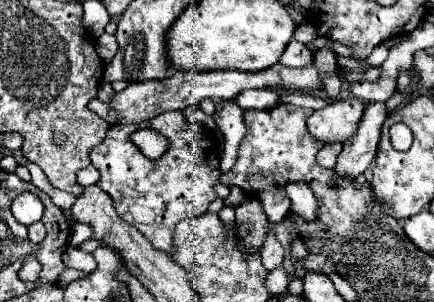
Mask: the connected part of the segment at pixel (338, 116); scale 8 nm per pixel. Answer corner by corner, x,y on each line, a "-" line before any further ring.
344,98
330,102
322,110
316,110
307,119
310,134
324,144
344,144
358,130
358,120
362,120
364,104
358,98

